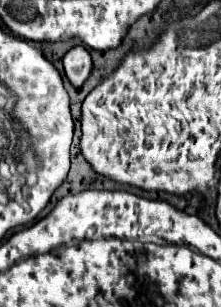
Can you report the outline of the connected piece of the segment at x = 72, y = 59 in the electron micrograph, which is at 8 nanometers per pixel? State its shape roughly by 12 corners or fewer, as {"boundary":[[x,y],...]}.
{"boundary":[[72,47],[64,71],[74,87],[80,87],[92,69],[86,47]]}

